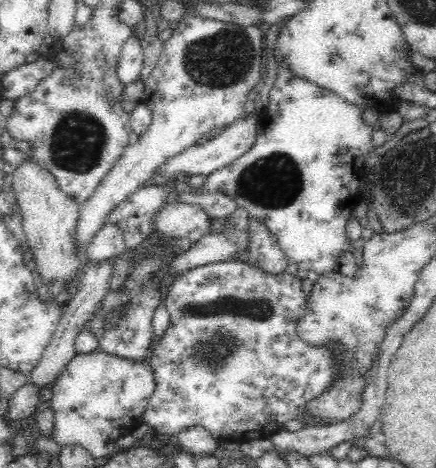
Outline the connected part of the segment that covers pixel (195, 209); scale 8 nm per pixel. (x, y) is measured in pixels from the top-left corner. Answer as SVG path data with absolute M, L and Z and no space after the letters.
M166 203L154 216L153 228L160 230L164 236L189 238L191 243L199 241L208 233L210 218L198 204Z

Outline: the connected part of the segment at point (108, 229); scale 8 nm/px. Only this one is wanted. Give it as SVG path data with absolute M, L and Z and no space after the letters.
M105 223L94 234L82 256L87 257L88 262L102 262L119 256L127 250L122 230L112 223Z

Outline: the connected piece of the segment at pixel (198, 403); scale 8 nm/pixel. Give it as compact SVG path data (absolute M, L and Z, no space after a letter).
M230 259L218 263L198 266L184 274L176 276L164 299L164 304L170 313L170 327L165 331L162 337L156 338L154 350L149 360L149 367L152 369L155 380L155 392L145 406L143 422L148 424L151 432L160 435L177 436L192 426L203 426L212 440L243 443L252 438L268 438L282 428L285 428L288 420L303 420L303 426L312 428L312 426L324 425L324 421L318 421L316 417L308 415L308 404L322 397L330 388L334 386L336 380L342 378L342 363L338 361L338 349L330 347L320 347L320 345L310 345L304 343L296 331L298 322L306 316L306 298L307 295L302 291L302 281L296 275L288 273L264 273L260 269Z

